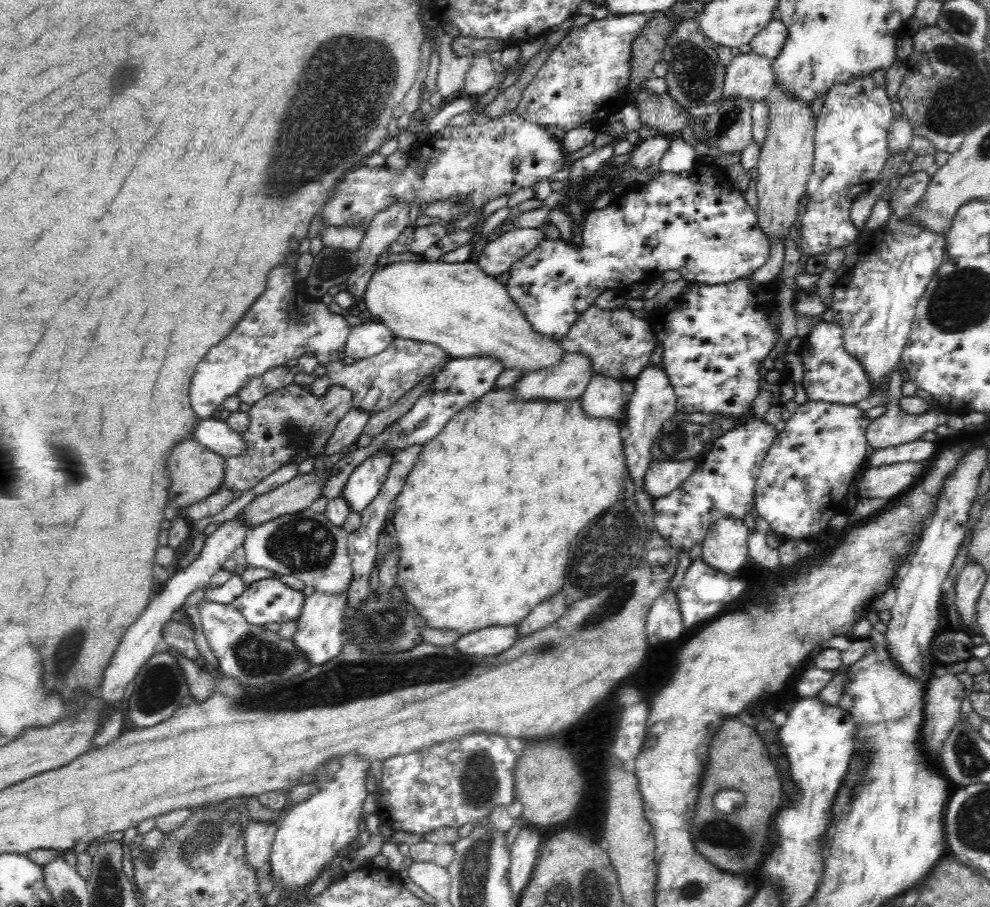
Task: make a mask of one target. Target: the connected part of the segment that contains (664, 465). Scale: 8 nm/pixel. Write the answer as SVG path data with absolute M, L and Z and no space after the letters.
M698 460L651 461L644 474L644 491L654 500L670 494L691 476L697 465Z

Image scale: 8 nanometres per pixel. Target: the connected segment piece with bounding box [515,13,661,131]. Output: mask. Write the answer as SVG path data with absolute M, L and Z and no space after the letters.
M608 13L608 16L601 18L600 20L592 20L589 23L581 26L577 30L570 31L564 40L551 52L548 60L544 63L544 66L535 74L535 77L527 84L523 90L522 98L515 111L528 122L538 123L542 127L544 126L558 126L558 128L564 128L566 131L571 128L576 128L580 124L600 124L604 118L613 118L614 114L618 110L622 110L630 100L628 96L628 72L630 70L630 46L633 38L636 38L637 34L640 34L645 23L652 17L659 16L661 13L646 13L646 14L629 14L629 15L613 15Z

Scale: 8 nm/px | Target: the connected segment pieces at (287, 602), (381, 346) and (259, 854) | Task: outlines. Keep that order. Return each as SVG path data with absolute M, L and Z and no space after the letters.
M278 578L256 580L231 603L252 625L264 626L286 620L297 620L304 604L304 594L282 583Z
M368 322L356 325L342 348L344 357L365 359L383 351L394 339L392 331L380 322Z
M248 818L244 834L244 865L252 867L254 872L268 862L270 848L275 837L278 823L262 823Z

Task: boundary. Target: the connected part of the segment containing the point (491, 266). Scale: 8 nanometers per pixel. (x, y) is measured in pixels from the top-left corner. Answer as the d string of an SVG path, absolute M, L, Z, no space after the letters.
M540 227L516 229L504 233L497 240L488 241L479 254L477 265L488 276L497 277L532 252L546 238L545 230Z

